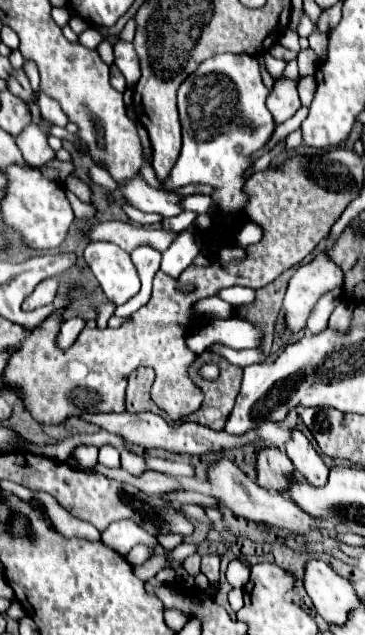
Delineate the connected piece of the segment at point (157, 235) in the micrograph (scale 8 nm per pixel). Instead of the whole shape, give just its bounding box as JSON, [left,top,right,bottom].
[90,221,176,253]

